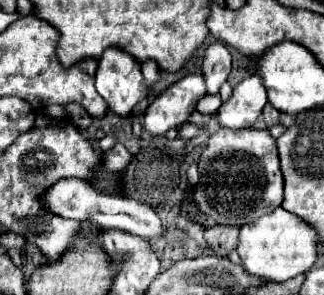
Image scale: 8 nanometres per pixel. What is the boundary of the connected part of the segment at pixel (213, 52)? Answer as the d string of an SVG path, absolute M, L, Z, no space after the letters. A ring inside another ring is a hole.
M211 44L203 56L203 76L207 82L207 92L217 94L221 84L231 72L231 54L225 44Z

